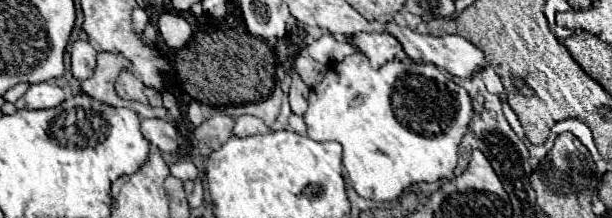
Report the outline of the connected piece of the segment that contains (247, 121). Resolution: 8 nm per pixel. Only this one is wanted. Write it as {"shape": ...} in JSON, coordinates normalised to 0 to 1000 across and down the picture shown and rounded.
{"shape":[[[391,532],[381,578],[381,624],[391,624],[391,633],[413,624],[413,615],[433,615],[433,606],[436,606],[436,578],[417,532]]]}

